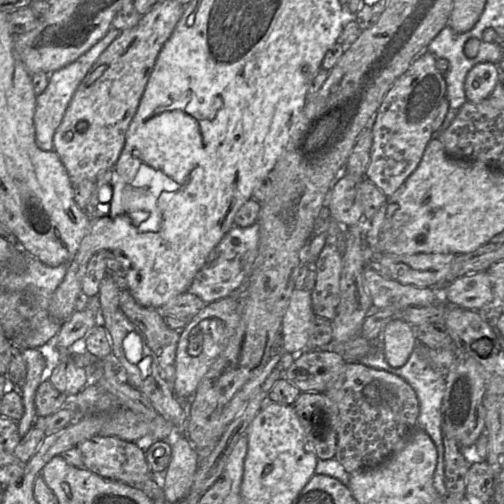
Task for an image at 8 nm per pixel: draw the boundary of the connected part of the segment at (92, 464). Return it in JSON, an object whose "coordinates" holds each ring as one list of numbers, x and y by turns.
{"coordinates":[[95,436,81,442,76,448,80,451,84,468,106,479,135,485,144,483,152,477,164,489,164,474,153,474,145,456,145,450,134,442,125,441,116,437]]}

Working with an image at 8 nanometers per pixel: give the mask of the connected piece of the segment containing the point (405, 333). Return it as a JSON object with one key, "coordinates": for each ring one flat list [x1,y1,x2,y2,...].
{"coordinates":[[394,319,385,326,376,341,370,342,381,342,385,360,390,366,398,368,407,362,416,346,417,337,410,324,401,319]]}

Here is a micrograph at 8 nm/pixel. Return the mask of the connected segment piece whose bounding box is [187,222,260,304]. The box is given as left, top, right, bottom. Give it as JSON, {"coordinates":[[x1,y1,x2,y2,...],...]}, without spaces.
{"coordinates":[[257,222,245,228,232,226,198,271,187,292,196,295,205,304,208,304,228,297,238,290,245,283,253,268,258,254,259,238,260,230]]}

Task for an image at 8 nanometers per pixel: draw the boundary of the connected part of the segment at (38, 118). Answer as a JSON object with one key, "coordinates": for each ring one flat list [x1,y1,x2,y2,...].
{"coordinates":[[111,27,102,39,82,54,78,59,49,74,47,88,40,95,36,96,36,108,34,113,35,142,41,150,53,150,54,134,64,117,65,111,72,100,76,89,100,55,119,36,120,33,121,31,119,29]]}

